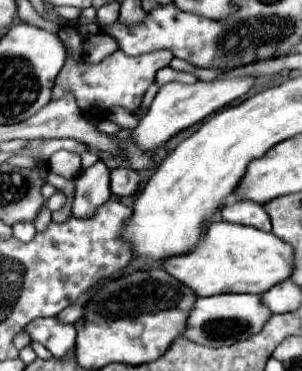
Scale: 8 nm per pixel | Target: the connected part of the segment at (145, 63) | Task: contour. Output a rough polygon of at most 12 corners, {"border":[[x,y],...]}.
{"border":[[168,50],[100,64],[68,54],[54,98],[72,92],[80,110],[134,112]]}

